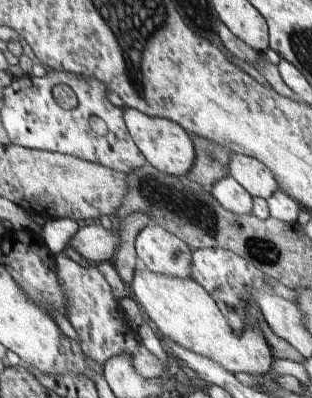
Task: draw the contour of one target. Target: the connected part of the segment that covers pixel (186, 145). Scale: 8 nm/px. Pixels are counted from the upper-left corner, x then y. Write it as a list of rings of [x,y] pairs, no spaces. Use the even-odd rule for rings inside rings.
[[[125,107],[126,125],[141,153],[151,164],[161,173],[170,176],[185,176],[193,167],[196,161],[196,146],[193,143],[192,135],[187,133],[186,129],[177,122],[169,118],[159,116],[149,116],[141,113],[141,110]]]

